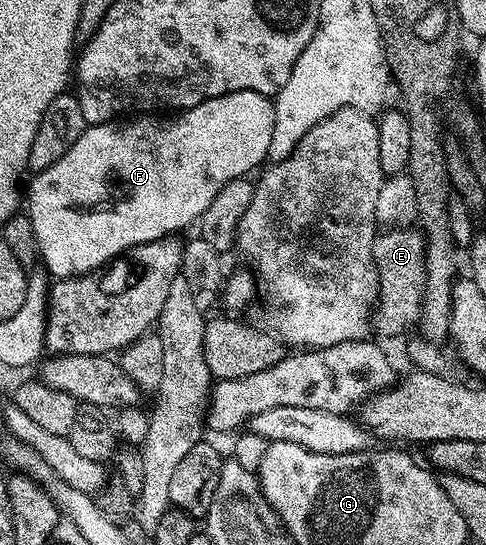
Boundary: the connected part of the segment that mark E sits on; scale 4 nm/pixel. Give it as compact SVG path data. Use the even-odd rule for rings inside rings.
M418 228L383 229L375 237L372 256L380 291L380 301L372 314L372 326L377 333L379 330L382 334L398 334L422 317L426 291L426 235Z

